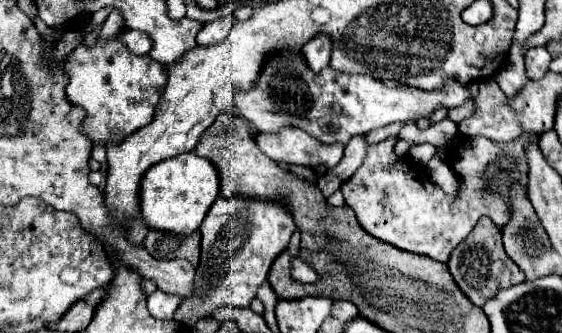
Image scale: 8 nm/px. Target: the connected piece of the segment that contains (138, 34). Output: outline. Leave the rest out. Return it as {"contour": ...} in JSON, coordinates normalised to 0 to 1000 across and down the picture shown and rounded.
{"contour":[[[219,93],[219,99],[212,99],[212,111],[244,165],[262,165],[272,141],[272,117],[254,93]]]}

